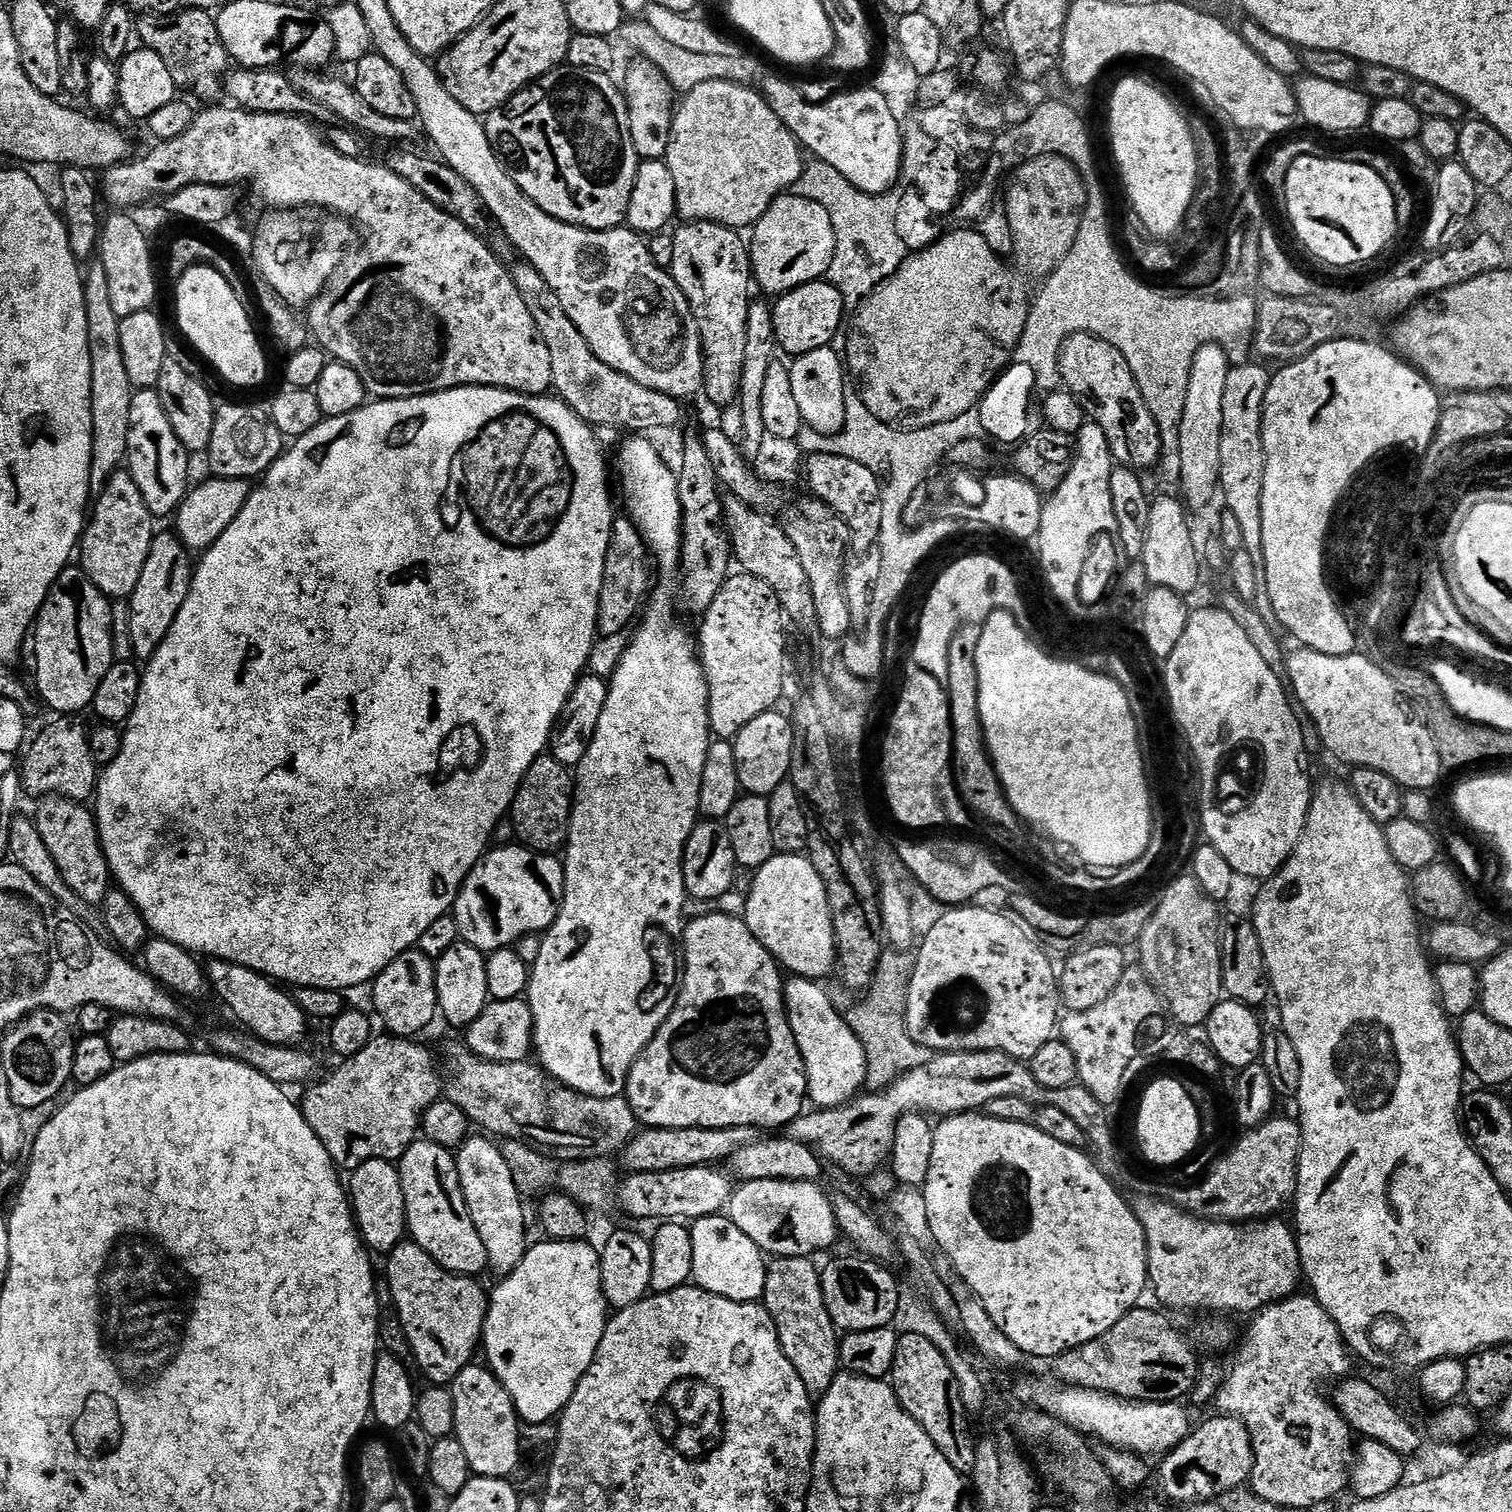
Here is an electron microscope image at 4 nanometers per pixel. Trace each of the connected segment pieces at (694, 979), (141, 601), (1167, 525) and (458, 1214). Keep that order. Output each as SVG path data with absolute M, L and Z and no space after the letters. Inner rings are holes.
M712 913L685 923L682 983L676 1005L628 1075L626 1095L645 1129L748 1126L780 1130L801 1116L808 1079L784 1008L784 982L780 965L743 919Z
M157 531L153 535L146 566L142 566L138 586L128 600L130 638L134 642L137 657L151 658L166 634L170 634L170 626L174 626L174 618L178 618L178 610L182 610L182 602L186 602L186 594L192 585L194 560L191 558L189 549L185 548L175 531Z
M1172 494L1164 495L1168 496L1155 497L1152 500L1150 526L1146 526L1146 546L1140 560L1146 568L1149 585L1187 594L1202 583L1202 559L1194 550L1194 528L1188 525L1190 512L1184 500L1175 500Z
M418 1138L398 1161L398 1167L406 1198L406 1232L411 1243L426 1250L426 1254L430 1254L430 1258L434 1258L434 1262L438 1262L438 1266L447 1272L469 1278L479 1277L479 1272L488 1268L486 1246L482 1246L474 1218L470 1218L470 1210L462 1194L462 1182L458 1178L455 1155L433 1140Z

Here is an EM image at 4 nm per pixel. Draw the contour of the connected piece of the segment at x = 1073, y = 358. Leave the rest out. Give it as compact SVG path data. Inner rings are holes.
M1079 332L1064 339L1059 362L1063 387L1080 401L1085 417L1104 431L1113 461L1137 470L1155 468L1164 450L1158 422L1150 414L1150 406L1146 406L1122 350L1089 332Z

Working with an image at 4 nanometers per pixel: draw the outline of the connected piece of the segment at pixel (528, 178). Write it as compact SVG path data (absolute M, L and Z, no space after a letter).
M561 66L521 92L515 92L484 120L490 146L494 146L518 190L522 190L522 194L533 200L547 216L595 232L619 228L625 223L638 167L634 142L630 138L628 105L621 89L612 85L612 78L603 72Z

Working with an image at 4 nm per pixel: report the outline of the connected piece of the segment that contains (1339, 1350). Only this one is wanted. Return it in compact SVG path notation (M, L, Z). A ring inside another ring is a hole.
M1307 1295L1289 1296L1287 1300L1281 1300L1279 1304L1269 1304L1268 1307L1261 1308L1251 1317L1252 1325L1248 1328L1248 1345L1241 1350L1236 1365L1231 1365L1230 1371L1227 1373L1227 1380L1221 1386L1221 1390L1214 1401L1215 1407L1220 1407L1217 1409L1223 1415L1237 1416L1248 1427L1248 1433L1252 1436L1252 1452L1256 1455L1256 1463L1250 1477L1251 1489L1266 1502L1276 1503L1282 1507L1298 1507L1301 1510L1312 1508L1315 1504L1324 1504L1327 1500L1334 1499L1343 1488L1347 1489L1350 1484L1350 1469L1354 1464L1352 1426L1345 1420L1344 1415L1336 1409L1333 1397L1330 1395L1330 1389L1333 1385L1353 1375L1352 1360L1354 1361L1354 1356L1348 1345L1344 1343L1344 1334L1334 1322L1334 1318L1330 1318L1330 1314L1326 1314L1326 1310L1317 1302L1315 1295Z

